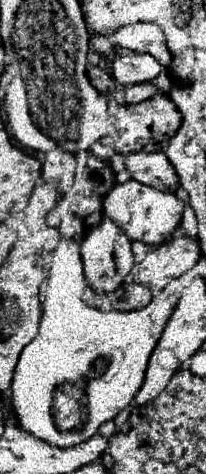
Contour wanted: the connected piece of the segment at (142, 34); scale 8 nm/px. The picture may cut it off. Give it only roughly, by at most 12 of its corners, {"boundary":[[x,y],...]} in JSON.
{"boundary":[[150,22],[116,30],[114,42],[130,52],[146,52],[168,68],[164,32]]}

